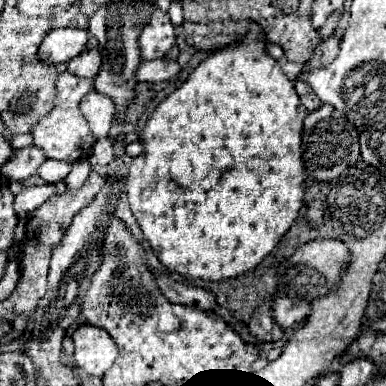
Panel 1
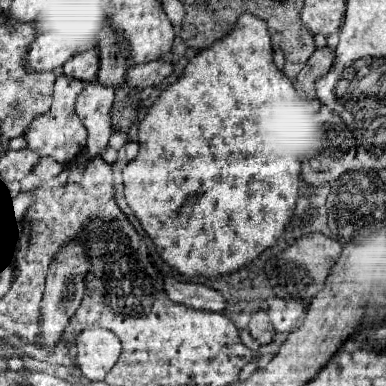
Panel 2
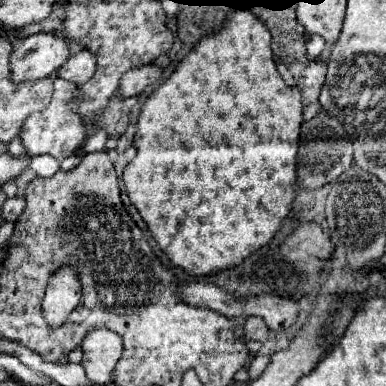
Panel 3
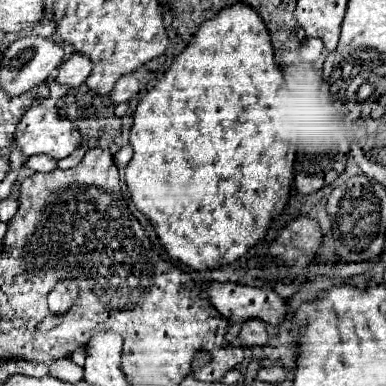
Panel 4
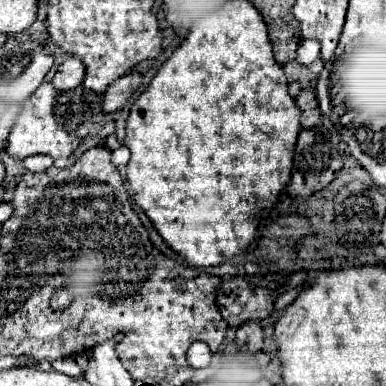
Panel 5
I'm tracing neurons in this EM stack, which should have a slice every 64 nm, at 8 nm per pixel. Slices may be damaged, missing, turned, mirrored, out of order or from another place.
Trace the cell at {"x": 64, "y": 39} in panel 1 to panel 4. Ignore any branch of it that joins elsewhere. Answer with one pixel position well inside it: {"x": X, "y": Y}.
{"x": 31, "y": 60}

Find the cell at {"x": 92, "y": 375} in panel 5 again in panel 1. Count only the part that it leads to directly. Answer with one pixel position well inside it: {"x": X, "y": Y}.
{"x": 95, "y": 352}

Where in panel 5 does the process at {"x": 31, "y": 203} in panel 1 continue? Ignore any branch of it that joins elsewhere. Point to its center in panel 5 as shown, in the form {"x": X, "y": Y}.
{"x": 2, "y": 212}

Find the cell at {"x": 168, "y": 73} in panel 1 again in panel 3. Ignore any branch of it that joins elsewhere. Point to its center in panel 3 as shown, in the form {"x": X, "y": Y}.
{"x": 134, "y": 82}

